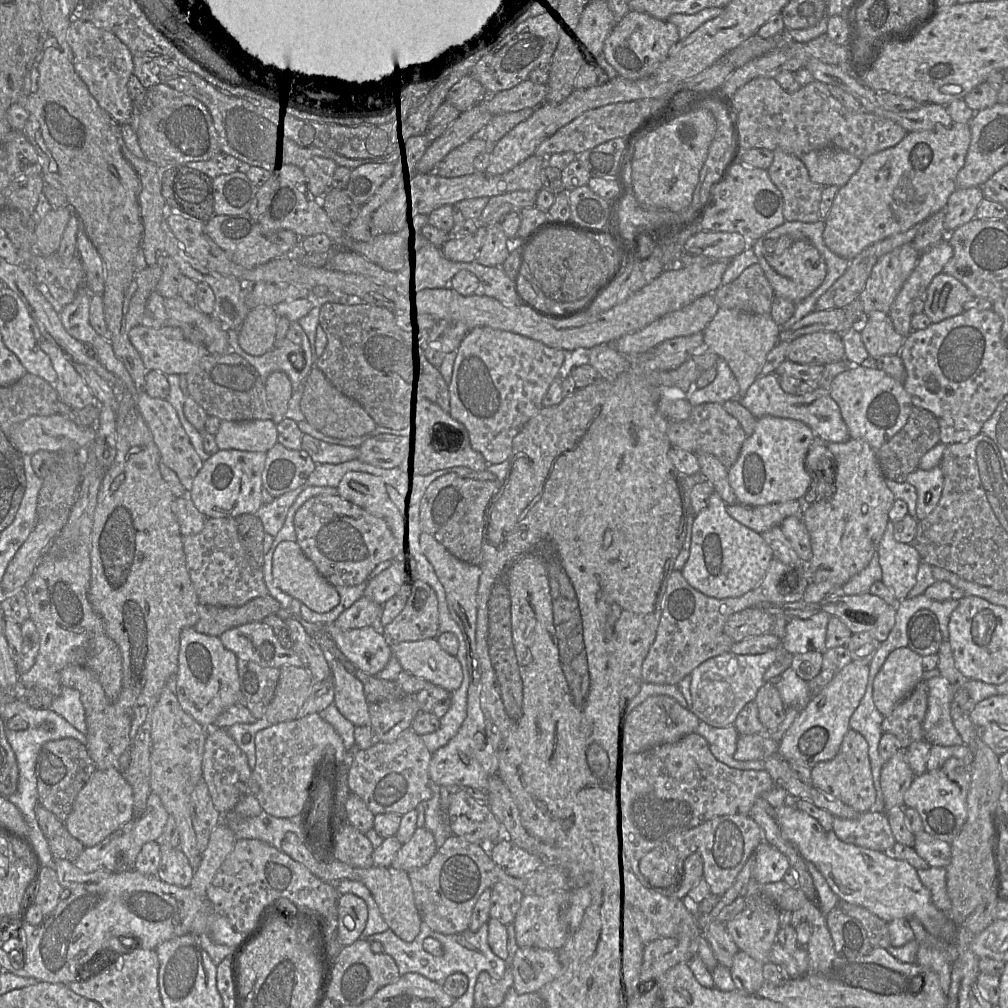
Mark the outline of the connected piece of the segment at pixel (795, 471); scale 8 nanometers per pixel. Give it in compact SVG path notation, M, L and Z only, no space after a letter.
M774 416L757 419L753 434L745 439L737 461L728 469L728 480L737 503L764 506L802 501L811 483L805 461L814 439L810 427L801 421Z

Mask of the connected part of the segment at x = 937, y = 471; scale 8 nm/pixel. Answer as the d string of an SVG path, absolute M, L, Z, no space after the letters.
M936 466L930 470L917 468L908 475L906 482L916 489L916 519L921 521L934 510L940 500L943 489L941 467Z

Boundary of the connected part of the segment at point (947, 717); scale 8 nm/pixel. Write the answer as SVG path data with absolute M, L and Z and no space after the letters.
M942 676L933 677L926 683L929 689L928 708L922 725L925 739L932 745L964 745L951 718L952 686Z

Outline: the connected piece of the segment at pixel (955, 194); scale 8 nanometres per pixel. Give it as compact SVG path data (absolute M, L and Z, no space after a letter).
M982 187L956 188L950 195L944 209L946 236L959 226L976 217L976 211L983 200Z

